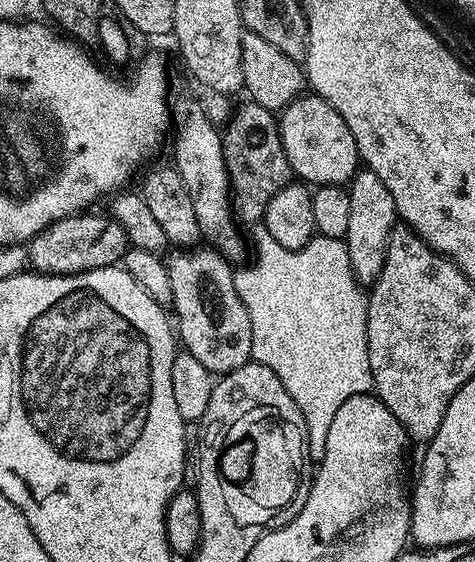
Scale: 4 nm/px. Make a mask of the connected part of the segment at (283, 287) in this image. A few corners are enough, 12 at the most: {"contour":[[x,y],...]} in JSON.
{"contour":[[253,228],[234,272],[251,360],[298,403],[309,458],[373,392],[368,293],[341,238]]}

